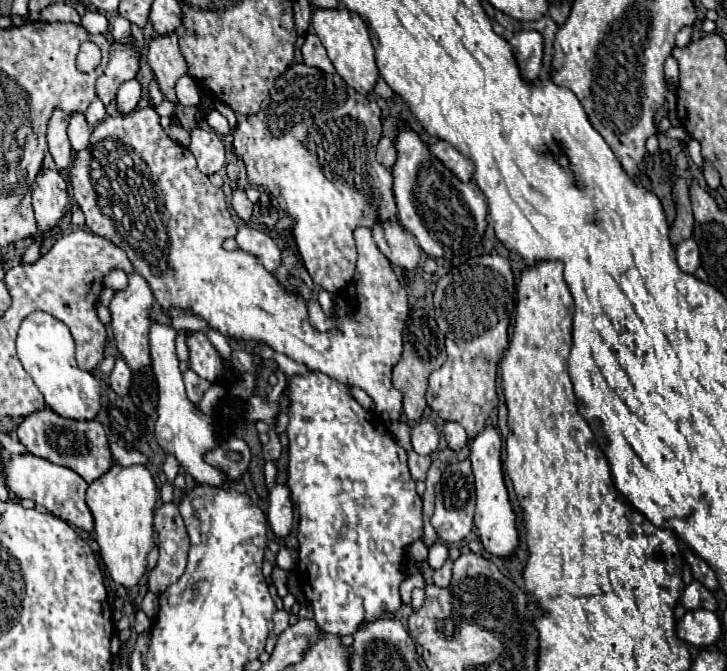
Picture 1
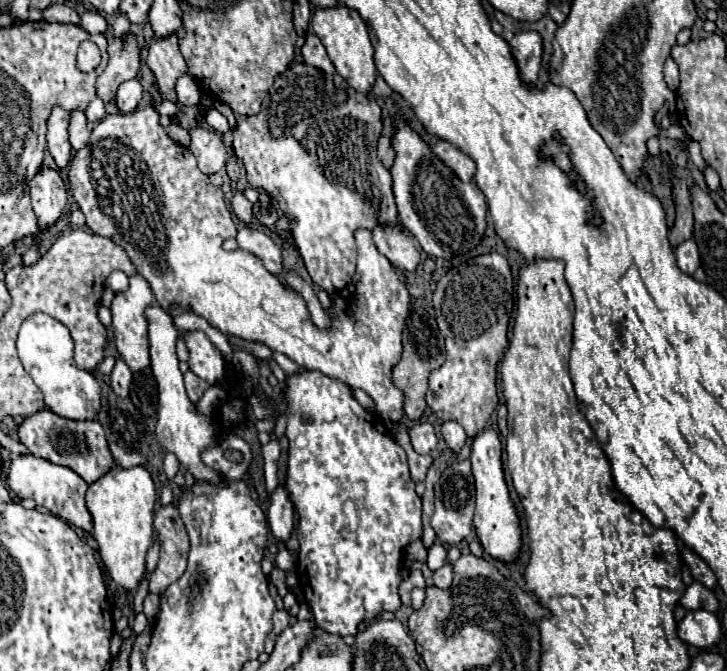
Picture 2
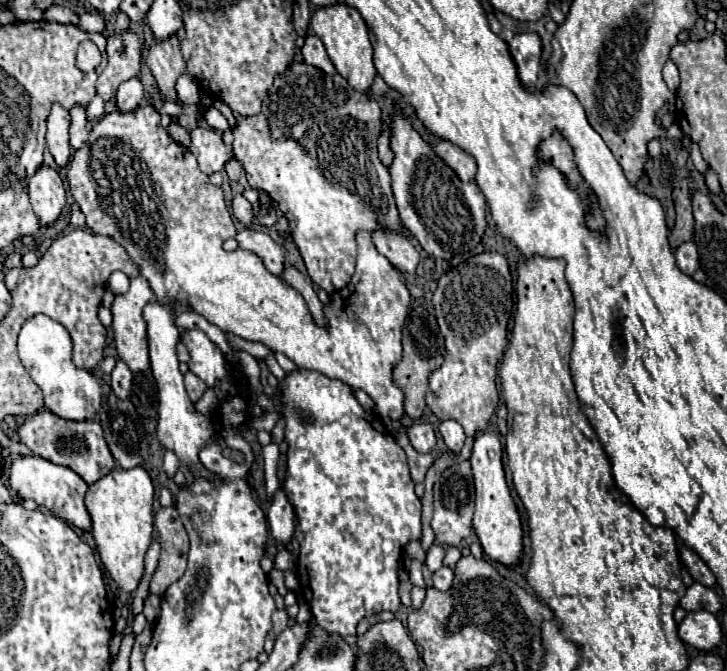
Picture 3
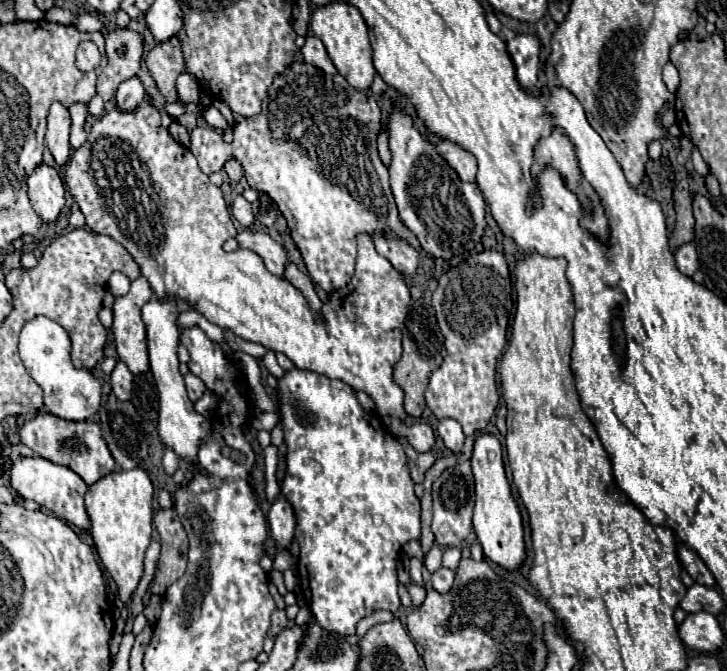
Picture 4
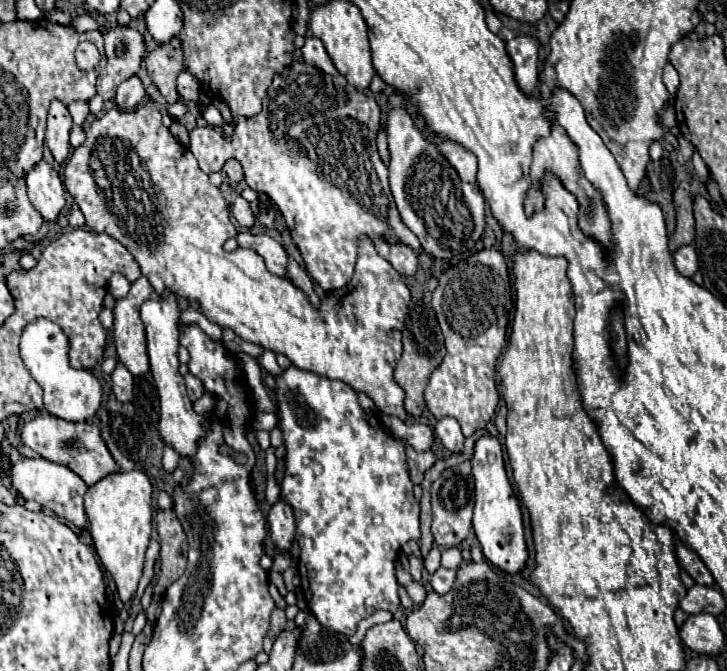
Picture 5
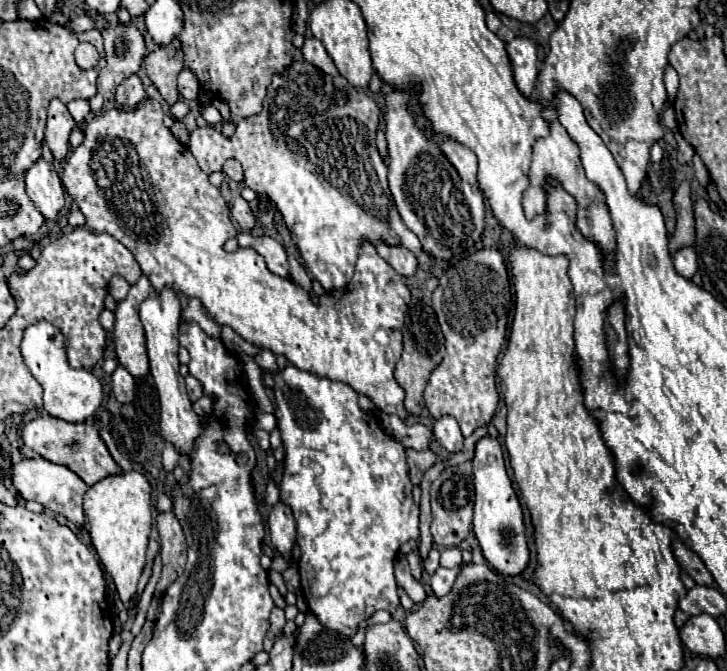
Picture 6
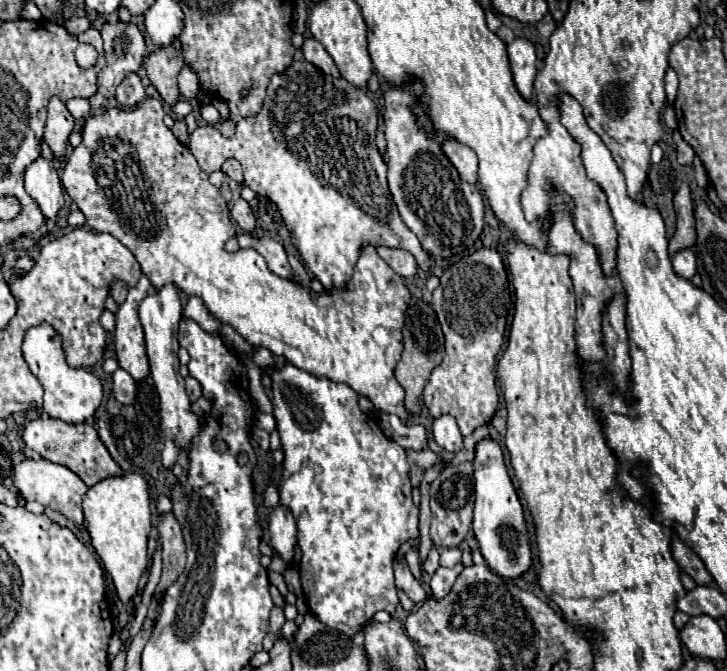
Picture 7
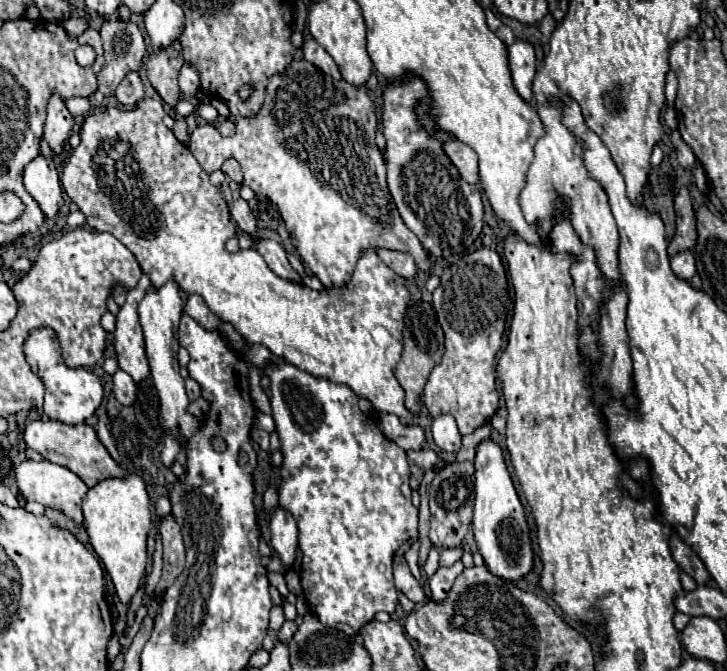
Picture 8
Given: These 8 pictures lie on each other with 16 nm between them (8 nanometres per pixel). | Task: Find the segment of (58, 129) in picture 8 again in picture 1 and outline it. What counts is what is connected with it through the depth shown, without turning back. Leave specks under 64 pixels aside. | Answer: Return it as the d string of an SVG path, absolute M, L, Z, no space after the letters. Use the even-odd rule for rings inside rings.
M56 110L48 122L48 134L46 134L48 148L50 148L50 154L52 154L58 170L70 168L72 158L74 158L74 152L72 152L72 146L68 142L68 134L66 134L68 120L70 120L68 114Z

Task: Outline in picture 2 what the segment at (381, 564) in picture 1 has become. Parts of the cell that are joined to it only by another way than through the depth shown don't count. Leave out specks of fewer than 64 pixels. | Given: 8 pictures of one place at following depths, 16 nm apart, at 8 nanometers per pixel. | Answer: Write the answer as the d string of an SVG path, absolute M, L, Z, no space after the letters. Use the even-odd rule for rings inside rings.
M304 372L304 374L294 374L290 378L286 378L286 388L284 388L284 396L288 402L286 414L288 414L288 426L286 426L286 436L290 442L288 448L288 478L286 478L286 488L290 492L290 500L294 502L296 510L298 510L298 542L300 542L300 554L298 554L298 580L300 586L304 590L304 596L308 600L308 604L312 606L314 612L314 620L316 624L330 634L338 634L338 636L348 636L348 634L356 634L356 628L362 620L372 620L378 618L382 612L396 612L402 602L398 596L398 586L402 582L402 574L400 574L400 564L402 564L402 552L404 548L422 538L422 500L414 490L414 482L410 478L408 472L408 464L406 464L406 452L402 446L396 444L394 436L390 436L390 432L386 430L386 426L380 420L380 432L376 430L378 420L374 418L374 414L366 412L356 398L350 392L350 386L328 378L322 372Z

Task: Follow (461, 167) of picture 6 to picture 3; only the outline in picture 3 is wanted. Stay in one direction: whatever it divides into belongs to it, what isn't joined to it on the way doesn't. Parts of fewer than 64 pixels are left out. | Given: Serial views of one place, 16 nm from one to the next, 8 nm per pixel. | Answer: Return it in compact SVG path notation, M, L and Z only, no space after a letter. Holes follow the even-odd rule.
M440 140L434 146L434 152L460 176L460 180L464 180L464 182L472 182L474 180L474 176L476 176L476 162L472 160L472 156L468 156L466 152L456 148L452 142Z

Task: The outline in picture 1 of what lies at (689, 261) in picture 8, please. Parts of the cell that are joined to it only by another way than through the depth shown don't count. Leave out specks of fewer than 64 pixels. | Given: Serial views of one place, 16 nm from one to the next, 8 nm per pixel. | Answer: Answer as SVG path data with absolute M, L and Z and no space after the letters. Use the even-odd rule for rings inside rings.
M688 238L684 242L678 244L676 248L676 258L678 258L678 266L682 272L694 274L696 268L700 266L700 250L694 238Z

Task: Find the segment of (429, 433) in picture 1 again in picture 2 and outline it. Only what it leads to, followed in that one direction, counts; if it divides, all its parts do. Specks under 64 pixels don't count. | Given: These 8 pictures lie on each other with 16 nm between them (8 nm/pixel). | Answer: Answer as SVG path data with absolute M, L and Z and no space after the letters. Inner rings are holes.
M416 422L410 428L410 438L418 454L432 454L438 446L438 432L430 422Z

